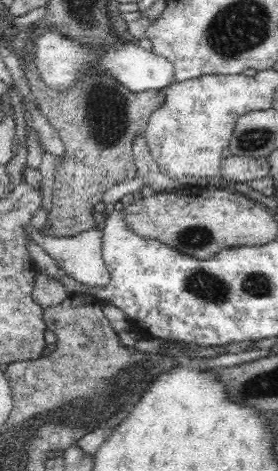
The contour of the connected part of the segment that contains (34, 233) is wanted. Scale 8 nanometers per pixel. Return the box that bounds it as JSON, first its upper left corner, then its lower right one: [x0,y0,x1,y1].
[26,225,110,288]

